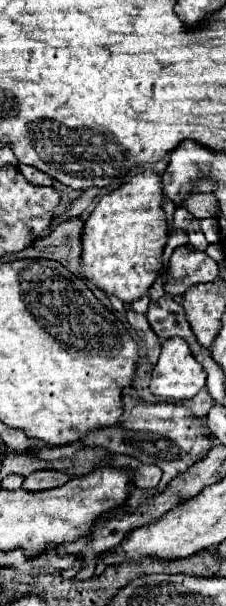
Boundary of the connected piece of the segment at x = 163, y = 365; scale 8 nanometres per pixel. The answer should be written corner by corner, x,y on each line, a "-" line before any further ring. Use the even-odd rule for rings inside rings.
167,338
161,344
161,356
151,376
151,392
165,400
193,398
205,386
205,370
191,356
183,338

